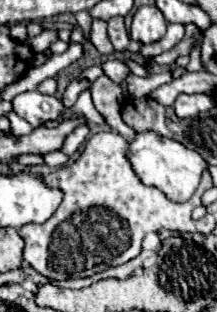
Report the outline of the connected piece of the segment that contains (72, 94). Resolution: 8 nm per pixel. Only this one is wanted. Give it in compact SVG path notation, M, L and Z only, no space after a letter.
M72 80L72 82L68 84L64 96L62 96L64 106L72 106L72 104L78 100L80 92L84 92L84 90L88 90L88 88L90 88L90 82L88 82L88 80Z

